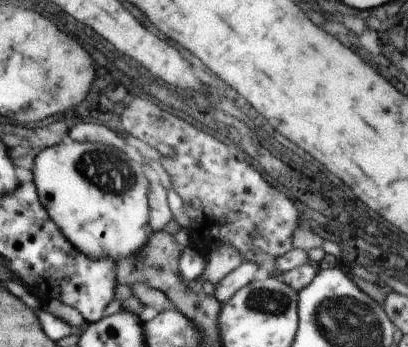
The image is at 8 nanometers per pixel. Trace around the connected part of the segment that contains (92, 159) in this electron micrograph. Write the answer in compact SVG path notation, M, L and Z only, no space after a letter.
M61 142L37 154L32 169L33 182L51 221L75 249L81 250L90 260L110 259L116 264L118 260L135 258L148 244L149 234L145 226L149 222L147 192L150 191L142 165L115 146L93 142Z

